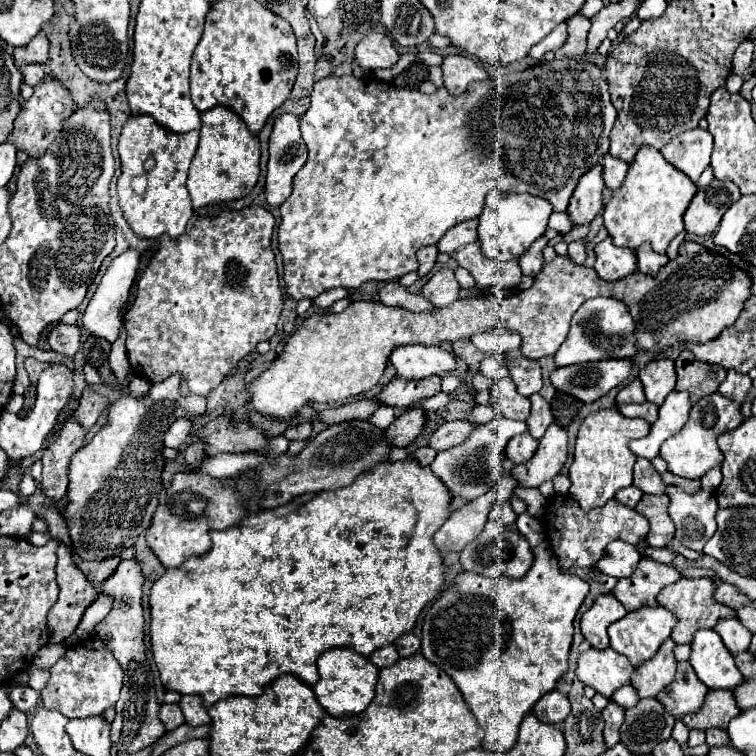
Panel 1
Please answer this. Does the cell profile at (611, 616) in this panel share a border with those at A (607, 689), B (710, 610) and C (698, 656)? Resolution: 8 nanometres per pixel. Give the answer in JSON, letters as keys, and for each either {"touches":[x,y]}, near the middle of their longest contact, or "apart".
{"A":{"touches":[599,648]},"B":"apart","C":"apart"}

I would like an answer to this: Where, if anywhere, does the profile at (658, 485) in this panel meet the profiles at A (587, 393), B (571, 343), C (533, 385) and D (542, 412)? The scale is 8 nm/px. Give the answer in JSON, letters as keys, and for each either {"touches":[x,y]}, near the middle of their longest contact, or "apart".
{"A":"apart","B":"apart","C":"apart","D":"apart"}

